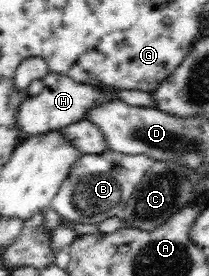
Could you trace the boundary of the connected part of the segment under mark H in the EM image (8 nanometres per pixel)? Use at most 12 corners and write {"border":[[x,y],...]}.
{"border":[[48,73],[38,97],[25,96],[22,139],[86,120],[120,101],[116,90]]}

